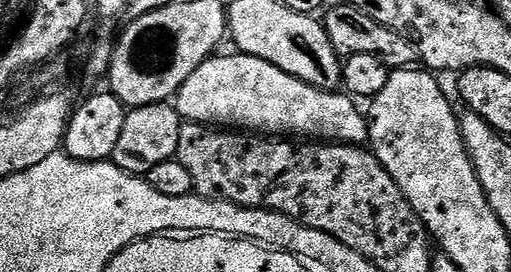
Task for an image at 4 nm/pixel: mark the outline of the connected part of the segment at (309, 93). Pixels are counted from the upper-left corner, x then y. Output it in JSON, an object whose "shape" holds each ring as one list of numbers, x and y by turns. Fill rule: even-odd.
{"shape":[[234,54,235,56,219,56,212,55,210,60,206,60,201,66,197,66,197,70,193,70,193,74,189,74,189,78,185,78,185,82,180,86,178,92,173,97,173,105,179,112,182,119,187,122,197,124,205,124,208,126,226,126,231,130,246,130,251,134,270,134,275,138,314,138,319,142,342,142,344,144,362,145,369,136,369,120,366,115,359,113,360,105,356,103,350,95,342,94,338,91,323,92,319,88,315,88,311,84,306,84,304,80,293,78,289,74,285,74,285,70,281,70,277,66,273,66,269,62,265,62,256,56,248,56,246,54]]}

